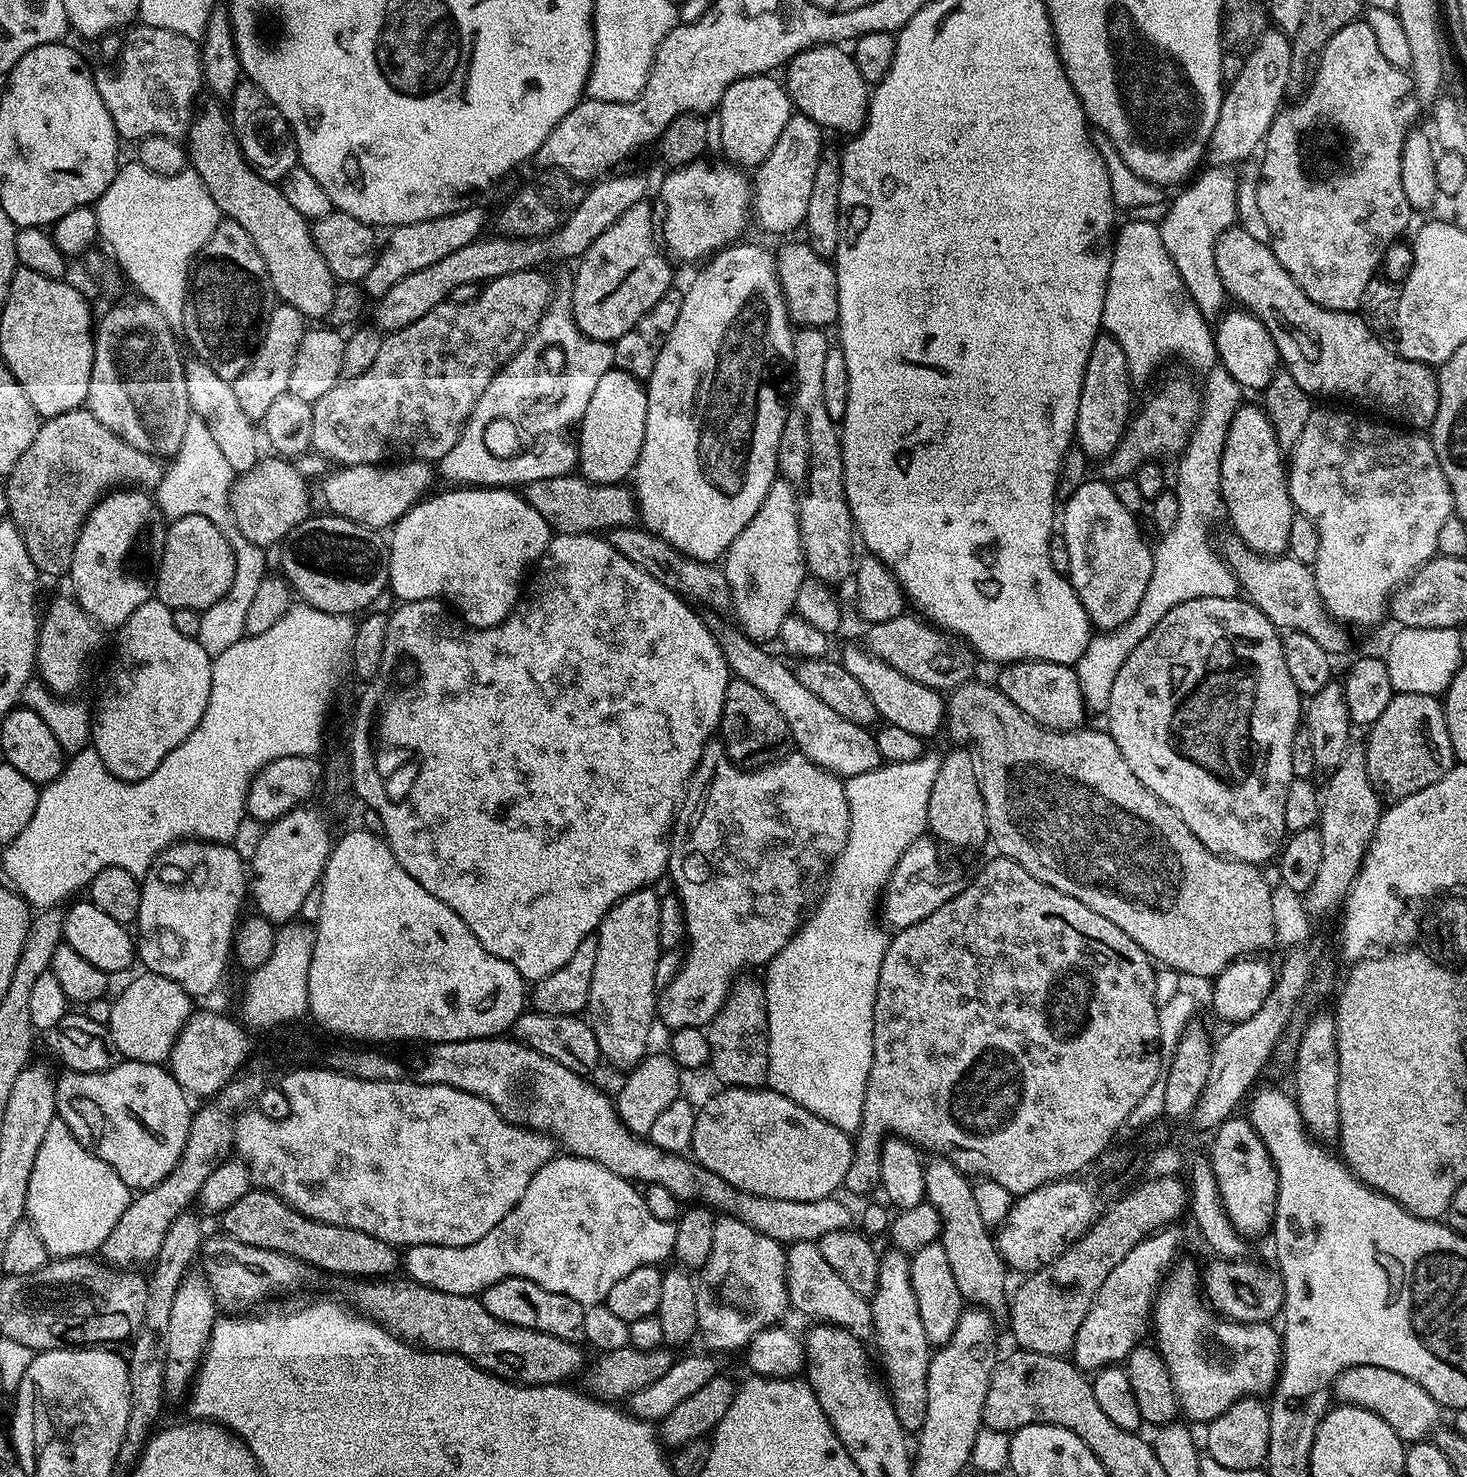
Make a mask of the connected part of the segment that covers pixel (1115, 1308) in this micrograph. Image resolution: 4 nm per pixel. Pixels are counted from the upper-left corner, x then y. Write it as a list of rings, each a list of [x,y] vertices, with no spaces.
[[[1169,1226],[1153,1232],[1138,1242],[1138,1246],[1134,1246],[1134,1250],[1130,1250],[1130,1254],[1126,1254],[1118,1266],[1114,1266],[1114,1270],[1110,1270],[1086,1318],[1082,1318],[1082,1326],[1078,1326],[1078,1334],[1072,1343],[1070,1356],[1077,1368],[1095,1374],[1109,1364],[1120,1364],[1133,1347],[1147,1337],[1144,1335],[1149,1335],[1152,1306],[1156,1292],[1160,1289],[1160,1281],[1181,1255],[1178,1229]]]

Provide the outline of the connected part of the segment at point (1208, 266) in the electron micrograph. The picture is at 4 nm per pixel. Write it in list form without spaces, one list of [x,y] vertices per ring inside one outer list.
[[[1211,165],[1205,167],[1190,188],[1178,195],[1159,221],[1160,237],[1166,252],[1170,254],[1184,288],[1199,312],[1212,322],[1221,317],[1227,292],[1222,286],[1221,275],[1218,274],[1217,262],[1214,259],[1214,246],[1218,237],[1226,229],[1235,225],[1238,214],[1238,176],[1231,165]]]

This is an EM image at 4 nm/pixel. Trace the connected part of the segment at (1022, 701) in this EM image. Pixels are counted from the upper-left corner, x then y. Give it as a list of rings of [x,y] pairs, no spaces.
[[[1021,660],[1001,667],[998,687],[1022,714],[1034,718],[1043,728],[1052,728],[1056,732],[1071,732],[1085,723],[1086,707],[1083,698],[1081,677],[1075,667],[1067,664],[1055,664],[1045,660]]]

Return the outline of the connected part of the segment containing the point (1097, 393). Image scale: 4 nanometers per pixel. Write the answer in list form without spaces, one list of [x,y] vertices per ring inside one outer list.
[[[1110,335],[1097,336],[1090,350],[1090,358],[1086,362],[1086,374],[1082,378],[1074,437],[1078,447],[1093,461],[1103,461],[1122,442],[1134,412],[1132,387],[1134,381],[1128,372],[1126,354],[1122,354],[1122,346],[1118,346],[1118,342]]]

